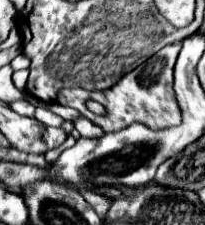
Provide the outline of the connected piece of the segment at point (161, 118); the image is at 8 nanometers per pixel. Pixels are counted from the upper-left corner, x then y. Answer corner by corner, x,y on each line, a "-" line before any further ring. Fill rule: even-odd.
181,43
163,47
151,59
147,59
143,65
135,67
129,75
125,75
115,87
111,87
111,91
87,91
81,87
59,91
57,103
79,109
87,119
91,119
95,125
99,125
105,133
119,131
119,129
131,125
133,121
145,123
151,129
179,125
181,123
181,111
177,107
175,93
173,93
173,67
175,67
179,51
181,51
-
89,99
99,101
105,107
105,115
97,115
97,113
89,111
85,105

